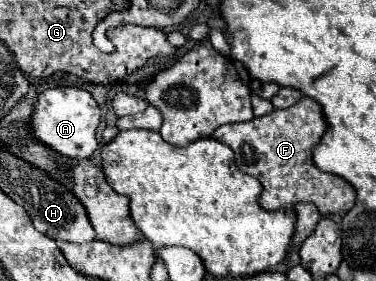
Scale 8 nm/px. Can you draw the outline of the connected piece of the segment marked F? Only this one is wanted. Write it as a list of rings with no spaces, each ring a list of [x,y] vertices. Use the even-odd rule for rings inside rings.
[[[302,98],[290,108],[272,110],[260,118],[252,118],[240,124],[226,124],[214,130],[214,138],[234,152],[234,162],[240,172],[250,174],[260,180],[262,194],[258,204],[264,210],[292,208],[298,202],[310,202],[318,208],[322,216],[344,216],[356,202],[356,190],[344,182],[340,176],[326,176],[314,168],[312,164],[312,148],[320,142],[326,130],[322,106],[316,100]],[[332,182],[332,184],[320,184]]]

